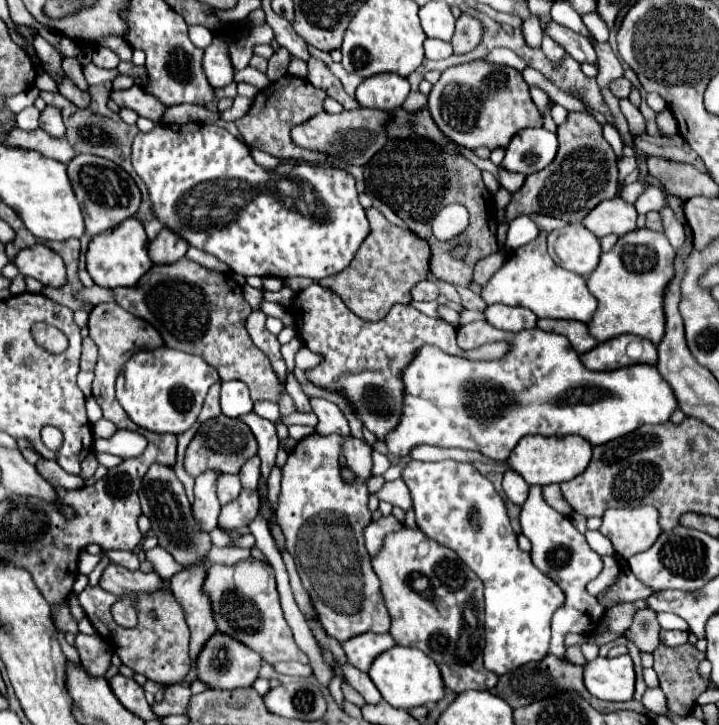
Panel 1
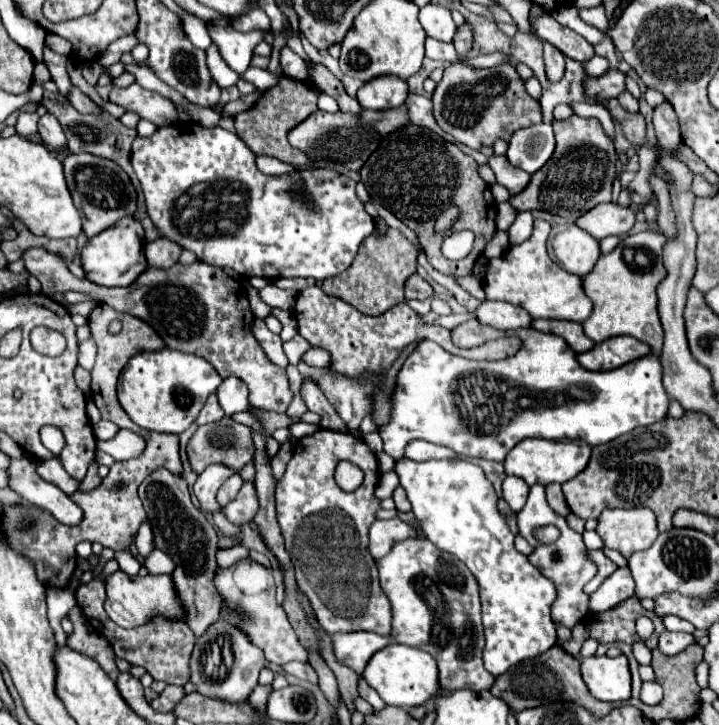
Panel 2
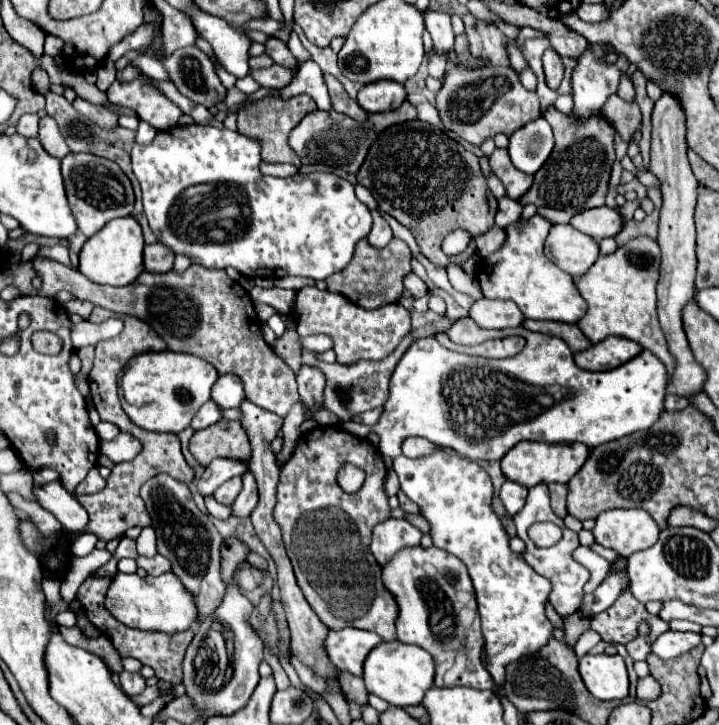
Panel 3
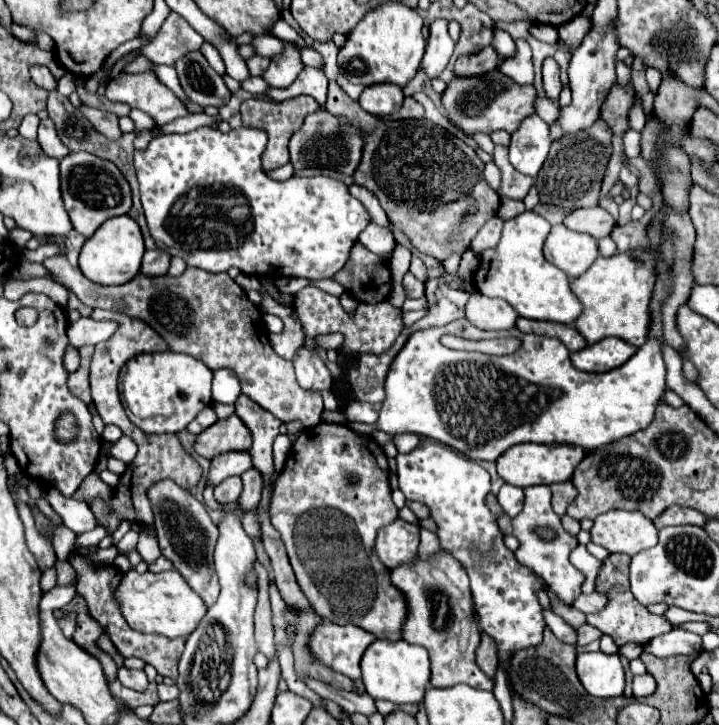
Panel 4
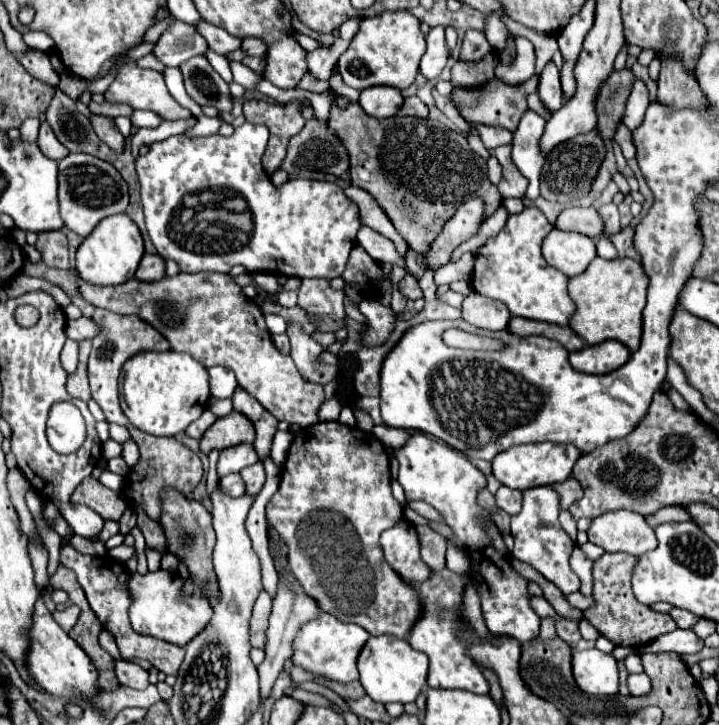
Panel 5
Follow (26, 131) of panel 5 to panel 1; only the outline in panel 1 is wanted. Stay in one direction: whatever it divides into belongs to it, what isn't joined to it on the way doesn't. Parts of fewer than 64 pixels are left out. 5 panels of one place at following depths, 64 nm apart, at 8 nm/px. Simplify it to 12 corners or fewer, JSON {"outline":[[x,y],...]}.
{"outline":[[34,106],[16,116],[20,130],[38,128],[38,112]]}

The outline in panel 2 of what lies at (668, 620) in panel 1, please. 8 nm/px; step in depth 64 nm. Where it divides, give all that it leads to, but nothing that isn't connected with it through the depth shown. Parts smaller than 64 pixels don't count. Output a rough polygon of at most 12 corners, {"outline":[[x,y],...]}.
{"outline":[[664,616],[666,630],[694,632],[690,622],[676,616]]}

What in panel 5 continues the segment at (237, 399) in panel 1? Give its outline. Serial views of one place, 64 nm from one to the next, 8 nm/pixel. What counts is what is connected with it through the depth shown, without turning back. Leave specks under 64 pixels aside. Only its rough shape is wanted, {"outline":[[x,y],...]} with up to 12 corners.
{"outline":[[208,368],[210,394],[232,398],[238,386],[232,370]]}

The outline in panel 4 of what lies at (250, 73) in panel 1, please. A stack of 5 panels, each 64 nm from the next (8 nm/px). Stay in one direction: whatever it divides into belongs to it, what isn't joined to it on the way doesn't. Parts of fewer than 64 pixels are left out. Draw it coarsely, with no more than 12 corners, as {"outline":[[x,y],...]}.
{"outline":[[284,42],[262,78],[272,88],[288,88],[304,64],[300,50]]}

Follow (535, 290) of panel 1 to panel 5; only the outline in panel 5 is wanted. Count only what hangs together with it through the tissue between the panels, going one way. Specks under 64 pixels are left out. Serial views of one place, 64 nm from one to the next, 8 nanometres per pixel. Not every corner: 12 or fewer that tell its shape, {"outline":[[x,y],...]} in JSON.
{"outline":[[536,206],[474,252],[472,288],[512,316],[566,326],[568,278],[540,252]]}

